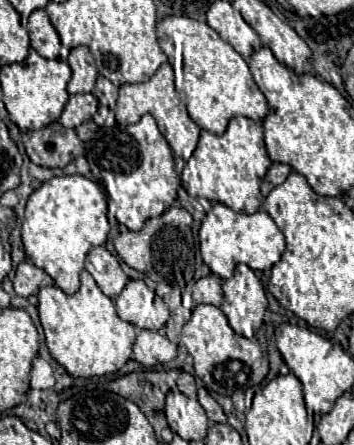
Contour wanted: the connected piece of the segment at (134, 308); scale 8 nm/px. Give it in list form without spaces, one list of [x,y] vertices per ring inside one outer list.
[[[131,279],[121,295],[115,299],[117,315],[139,329],[161,329],[167,323],[169,309],[163,299],[155,295],[153,289],[145,285],[141,279]]]

